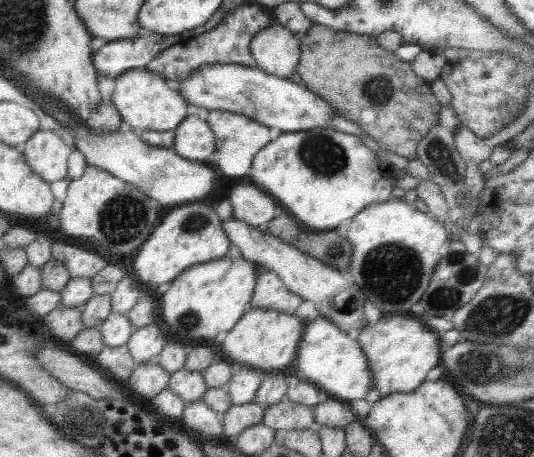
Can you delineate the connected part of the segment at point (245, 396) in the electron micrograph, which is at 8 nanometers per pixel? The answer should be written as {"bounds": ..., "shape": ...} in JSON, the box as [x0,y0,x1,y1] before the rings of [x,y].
{"bounds":[226,366,263,405],"shape":[[[242,366],[231,376],[226,390],[230,394],[233,405],[246,405],[253,402],[263,374],[258,369]]]}

